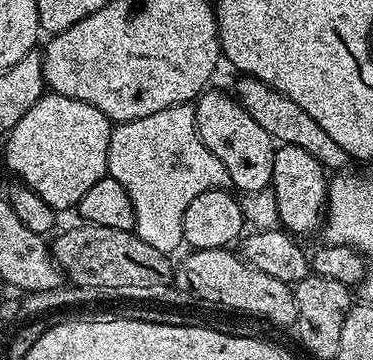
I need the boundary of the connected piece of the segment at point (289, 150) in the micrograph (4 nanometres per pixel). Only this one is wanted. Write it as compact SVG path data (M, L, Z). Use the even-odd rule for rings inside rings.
M297 144L276 145L269 190L275 195L279 222L292 235L300 236L299 234L307 234L315 229L318 231L324 225L327 212L328 181L325 168L317 159L309 156L305 148L297 148Z

